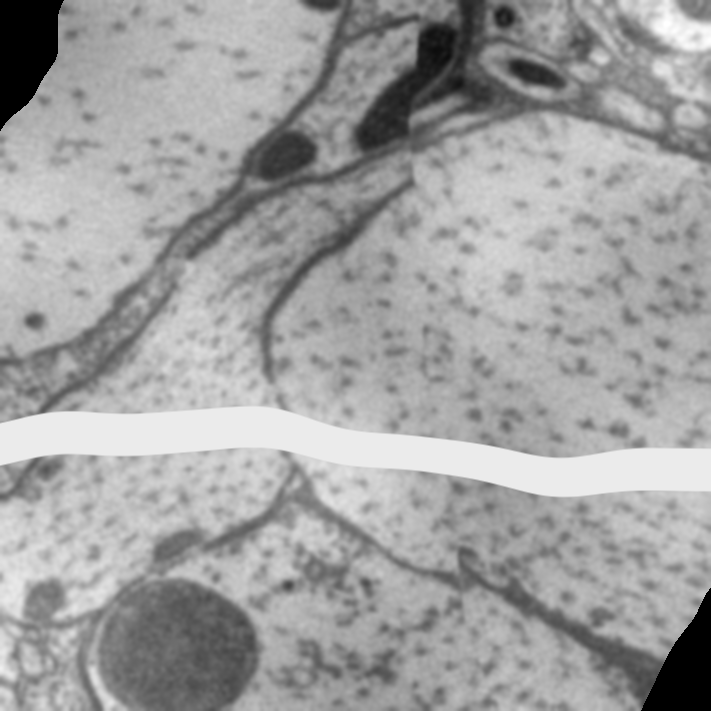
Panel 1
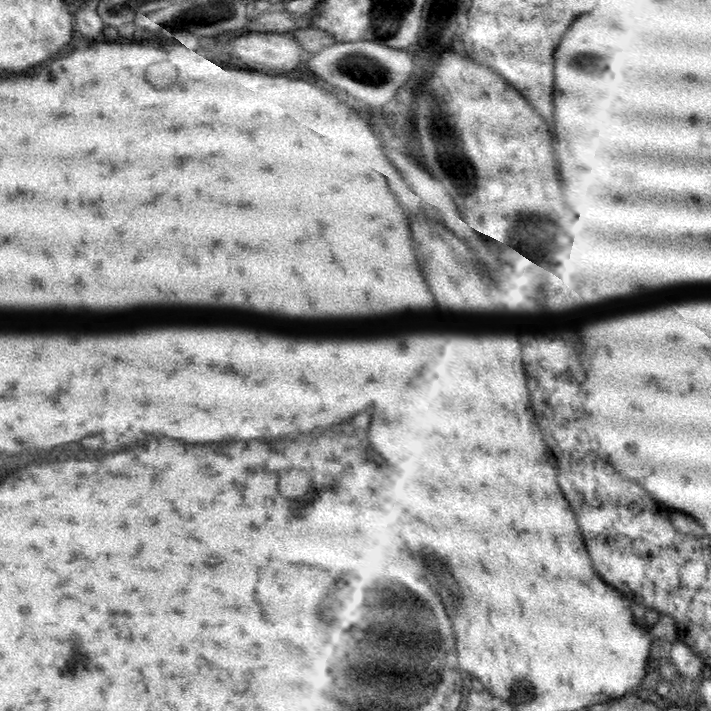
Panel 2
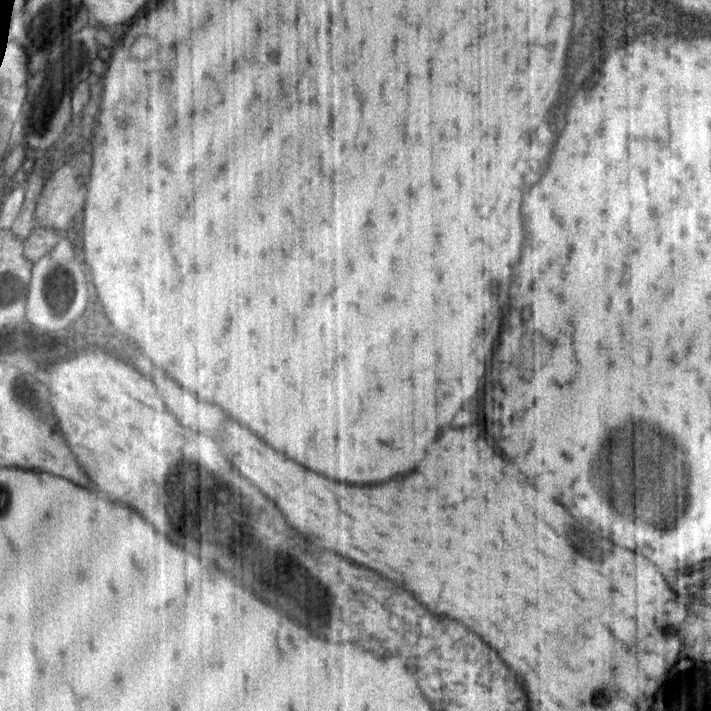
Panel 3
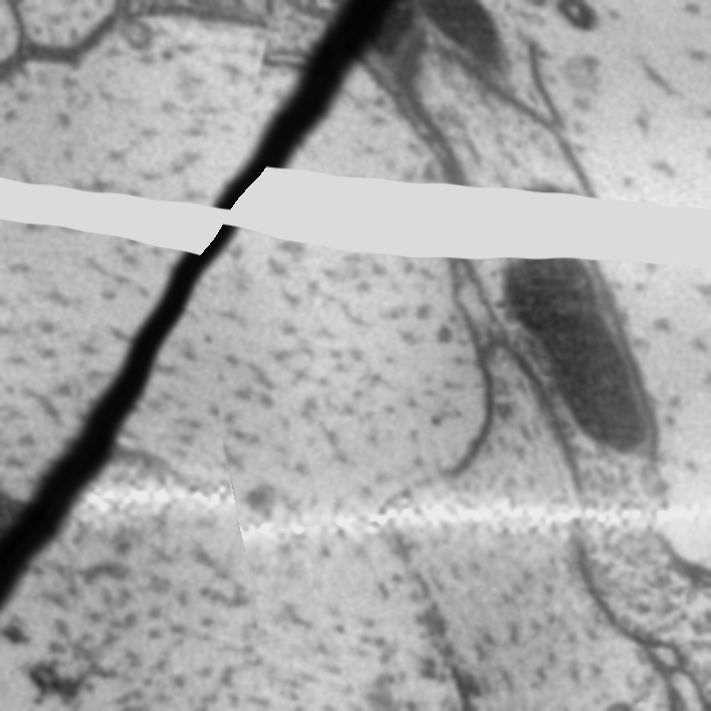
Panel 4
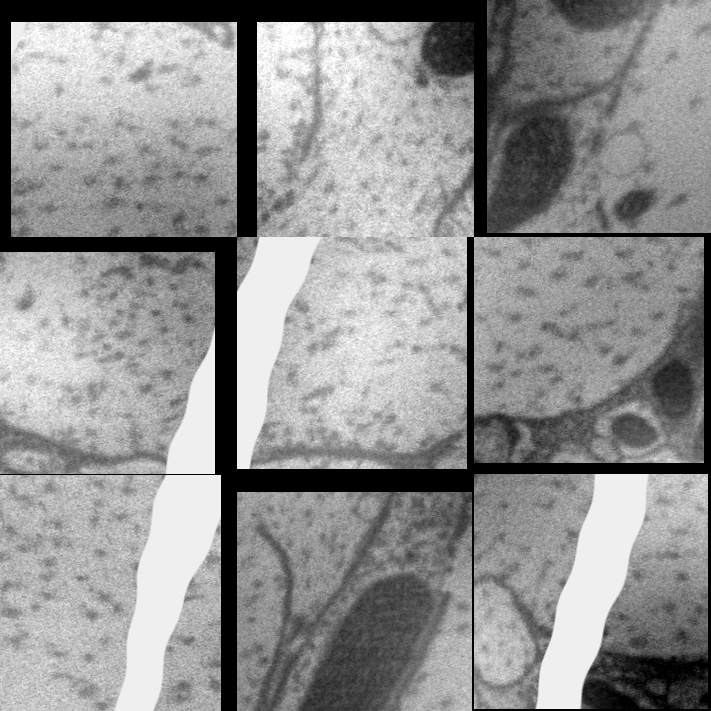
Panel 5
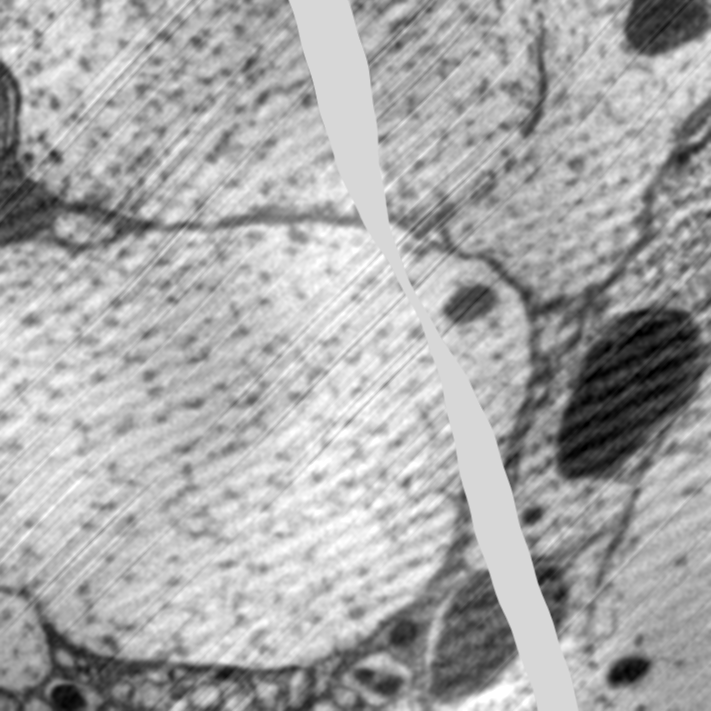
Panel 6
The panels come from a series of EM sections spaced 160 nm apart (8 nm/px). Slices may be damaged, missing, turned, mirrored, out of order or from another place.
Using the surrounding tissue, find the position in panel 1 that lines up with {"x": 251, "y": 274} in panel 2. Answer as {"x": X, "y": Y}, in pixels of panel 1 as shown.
{"x": 478, "y": 289}

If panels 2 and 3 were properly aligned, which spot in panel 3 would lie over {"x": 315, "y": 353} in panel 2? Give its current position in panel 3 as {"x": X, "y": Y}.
{"x": 414, "y": 346}

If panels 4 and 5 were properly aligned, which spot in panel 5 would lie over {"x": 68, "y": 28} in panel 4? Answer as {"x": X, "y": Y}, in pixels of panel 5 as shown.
{"x": 494, "y": 618}

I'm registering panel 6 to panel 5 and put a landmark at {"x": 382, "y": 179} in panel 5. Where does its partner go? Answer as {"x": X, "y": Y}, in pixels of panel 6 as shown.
{"x": 585, "y": 145}

